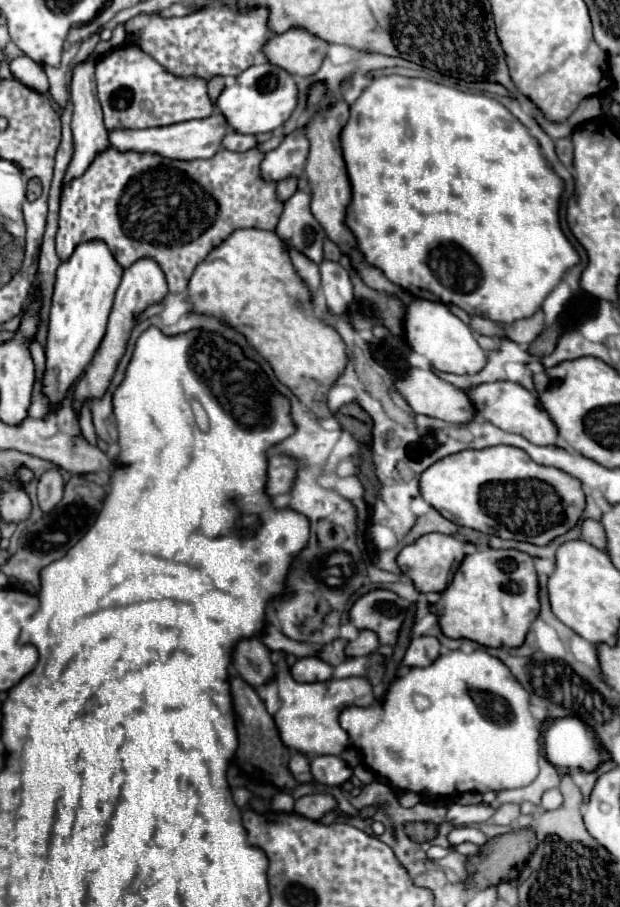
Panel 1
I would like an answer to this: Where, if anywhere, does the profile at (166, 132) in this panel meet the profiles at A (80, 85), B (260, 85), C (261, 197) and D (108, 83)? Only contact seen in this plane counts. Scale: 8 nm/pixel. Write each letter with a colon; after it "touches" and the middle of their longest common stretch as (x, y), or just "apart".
A: touches (108, 138)
B: touches (224, 118)
C: touches (163, 157)
D: touches (162, 125)

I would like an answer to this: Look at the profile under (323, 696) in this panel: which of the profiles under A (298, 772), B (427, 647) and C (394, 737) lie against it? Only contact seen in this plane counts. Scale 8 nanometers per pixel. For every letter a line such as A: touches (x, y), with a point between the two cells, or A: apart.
A: touches (302, 752)
B: apart
C: touches (344, 709)

